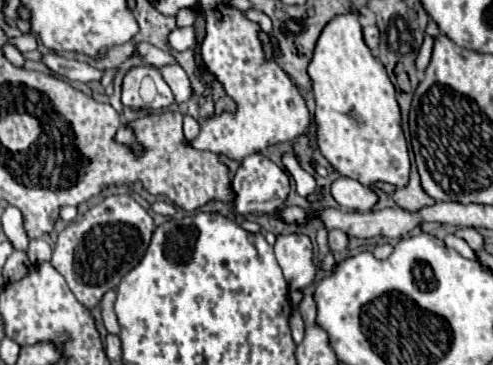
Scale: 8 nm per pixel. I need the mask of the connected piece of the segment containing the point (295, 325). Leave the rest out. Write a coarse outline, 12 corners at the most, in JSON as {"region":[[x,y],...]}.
{"region":[[293,311],[289,325],[293,341],[299,345],[303,341],[303,319]]}

